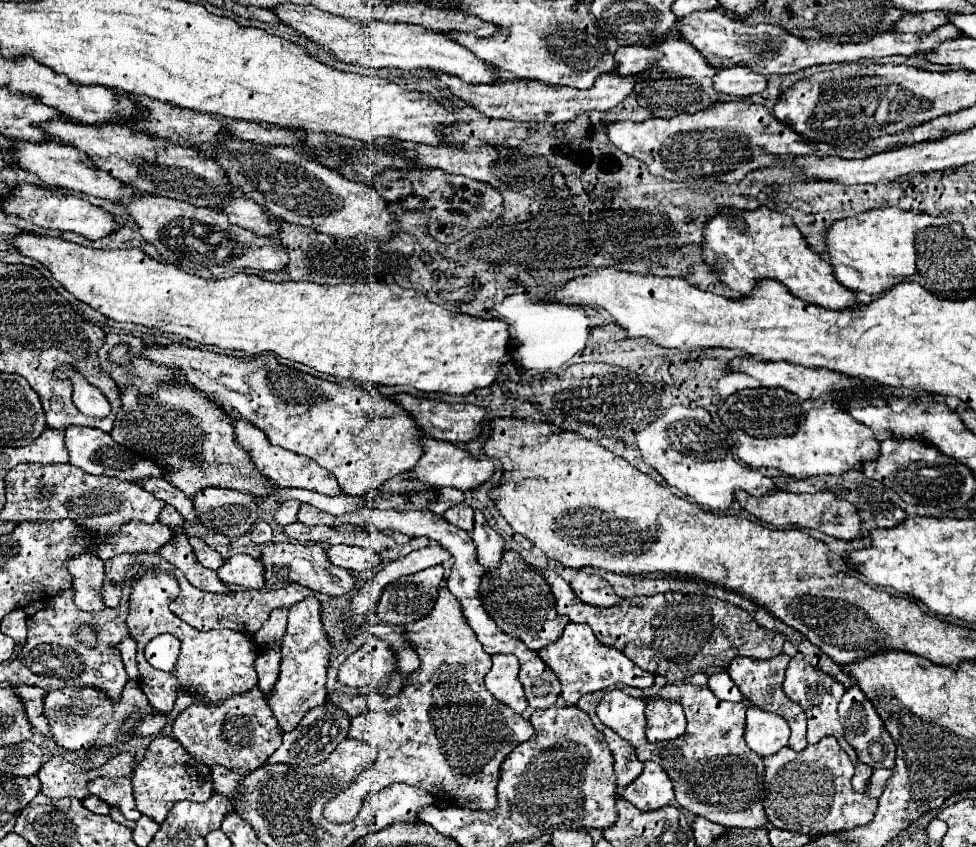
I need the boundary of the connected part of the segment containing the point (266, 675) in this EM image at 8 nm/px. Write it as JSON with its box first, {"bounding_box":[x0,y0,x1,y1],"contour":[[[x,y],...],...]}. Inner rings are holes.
{"bounding_box":[256,649,280,693],"contour":[[[268,649],[256,657],[256,673],[258,673],[258,687],[262,693],[270,693],[272,685],[278,677],[278,665],[280,665],[280,649]]]}

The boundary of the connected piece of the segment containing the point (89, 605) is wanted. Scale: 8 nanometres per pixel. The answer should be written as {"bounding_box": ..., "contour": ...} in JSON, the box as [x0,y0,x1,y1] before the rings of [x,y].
{"bounding_box":[70,553,106,611],"contour":[[[84,553],[80,557],[74,557],[70,561],[70,573],[74,577],[72,587],[76,591],[76,605],[82,611],[100,611],[106,609],[106,605],[102,603],[102,579],[104,579],[104,563],[92,555],[92,553]]]}

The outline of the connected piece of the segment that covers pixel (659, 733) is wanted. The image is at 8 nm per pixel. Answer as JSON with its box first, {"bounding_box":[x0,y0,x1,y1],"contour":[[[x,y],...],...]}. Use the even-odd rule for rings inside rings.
{"bounding_box":[646,701,686,743],"contour":[[[648,701],[646,703],[646,739],[648,743],[672,741],[684,733],[686,721],[682,705],[676,701]]]}

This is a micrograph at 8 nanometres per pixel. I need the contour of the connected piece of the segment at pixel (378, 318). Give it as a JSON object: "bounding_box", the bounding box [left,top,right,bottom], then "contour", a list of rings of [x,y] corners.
{"bounding_box":[8,233,508,395],"contour":[[[18,233],[14,239],[8,241],[14,249],[18,249],[18,253],[42,263],[52,277],[66,289],[70,291],[78,301],[90,305],[92,309],[100,311],[102,315],[106,315],[112,321],[122,321],[122,323],[138,323],[150,329],[158,329],[162,333],[174,333],[180,337],[186,337],[194,343],[200,345],[216,345],[220,349],[240,349],[248,355],[260,355],[260,353],[274,353],[278,357],[290,359],[290,361],[298,361],[304,363],[320,373],[332,375],[332,377],[340,377],[340,379],[352,379],[357,383],[378,383],[378,385],[410,385],[422,393],[448,393],[448,395],[466,395],[472,393],[474,389],[480,387],[488,387],[494,383],[496,375],[500,373],[500,359],[504,355],[508,355],[508,325],[504,325],[504,321],[496,321],[496,319],[476,319],[470,315],[454,315],[418,295],[404,295],[402,287],[398,285],[382,285],[382,283],[354,283],[354,285],[316,285],[316,283],[272,283],[266,281],[258,275],[248,275],[248,273],[236,273],[230,279],[202,279],[190,273],[184,273],[182,269],[174,267],[174,265],[166,265],[166,263],[158,263],[156,259],[148,257],[144,251],[140,249],[132,249],[132,251],[100,251],[100,249],[88,249],[88,247],[80,247],[72,241],[60,239],[60,237],[42,237],[42,235],[34,235],[34,233]]]}

